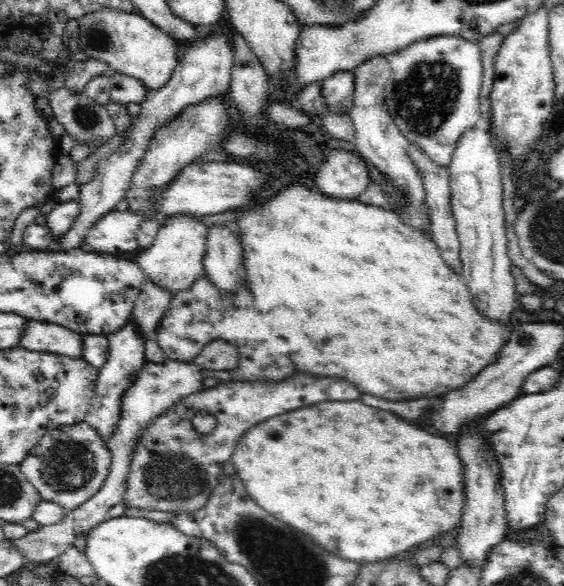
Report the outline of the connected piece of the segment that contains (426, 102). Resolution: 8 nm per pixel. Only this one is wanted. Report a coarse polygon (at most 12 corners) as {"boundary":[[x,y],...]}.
{"boundary":[[456,36],[386,55],[390,119],[448,169],[482,124],[479,47]]}

